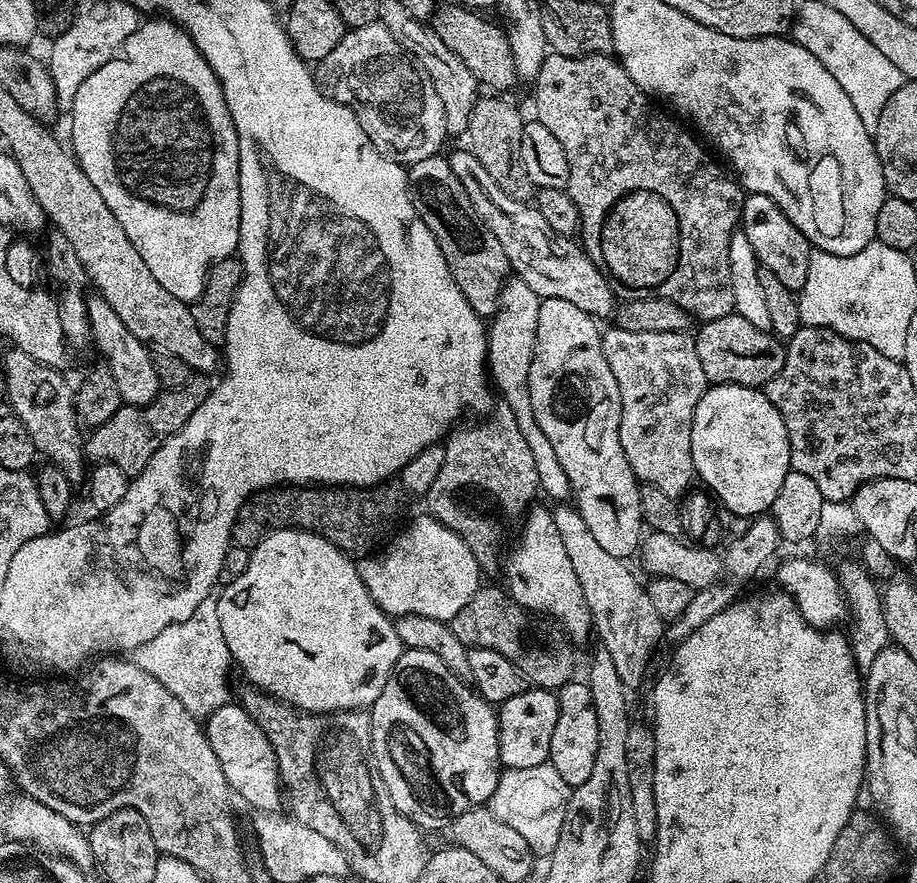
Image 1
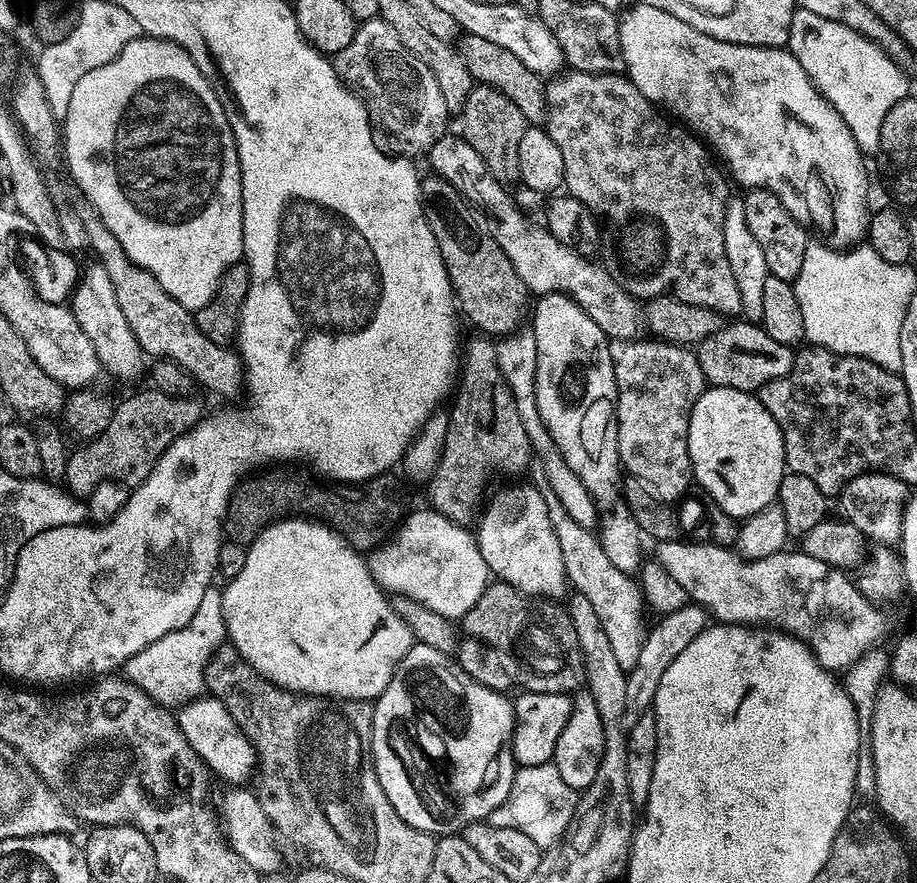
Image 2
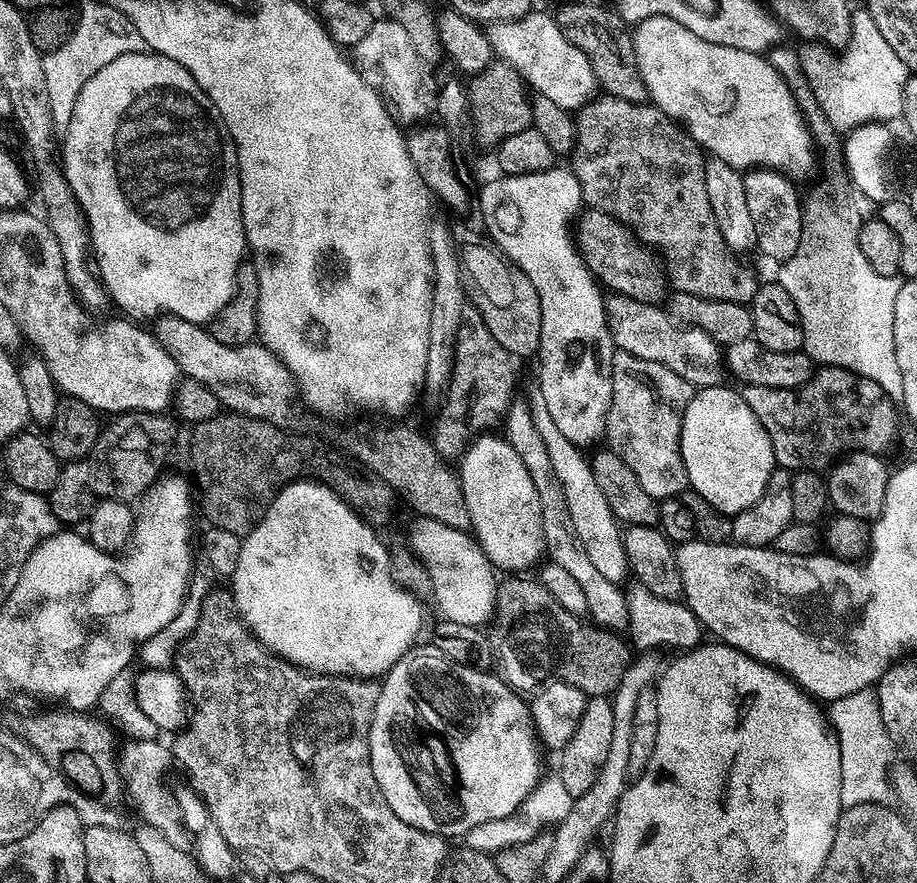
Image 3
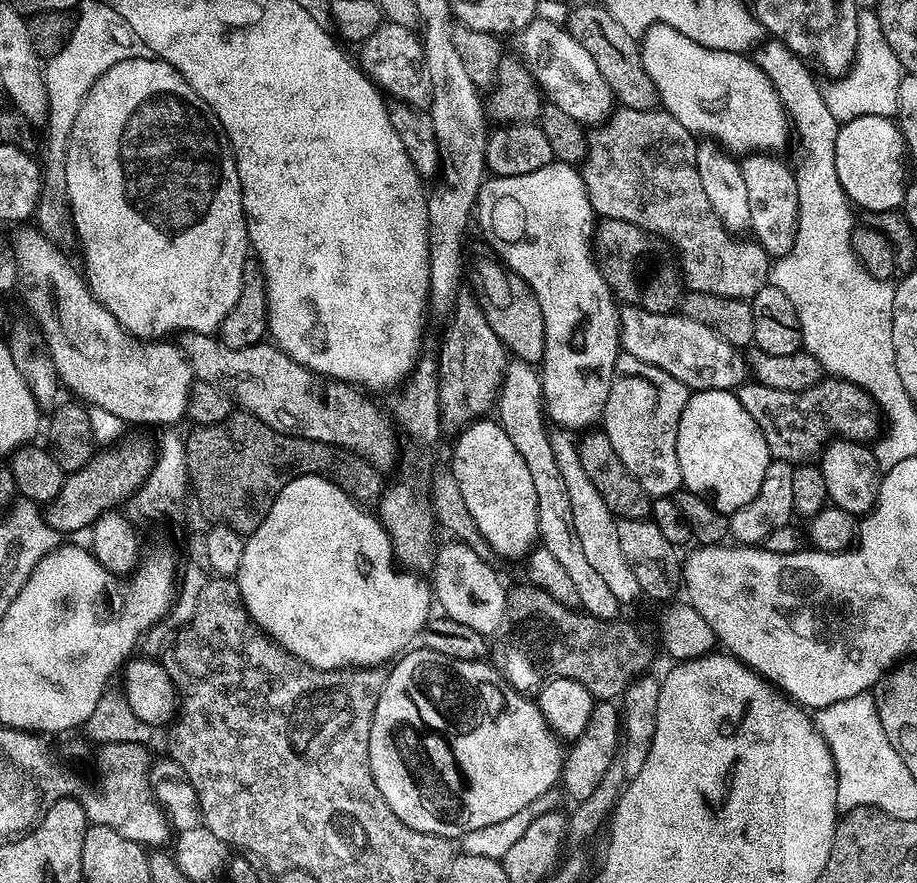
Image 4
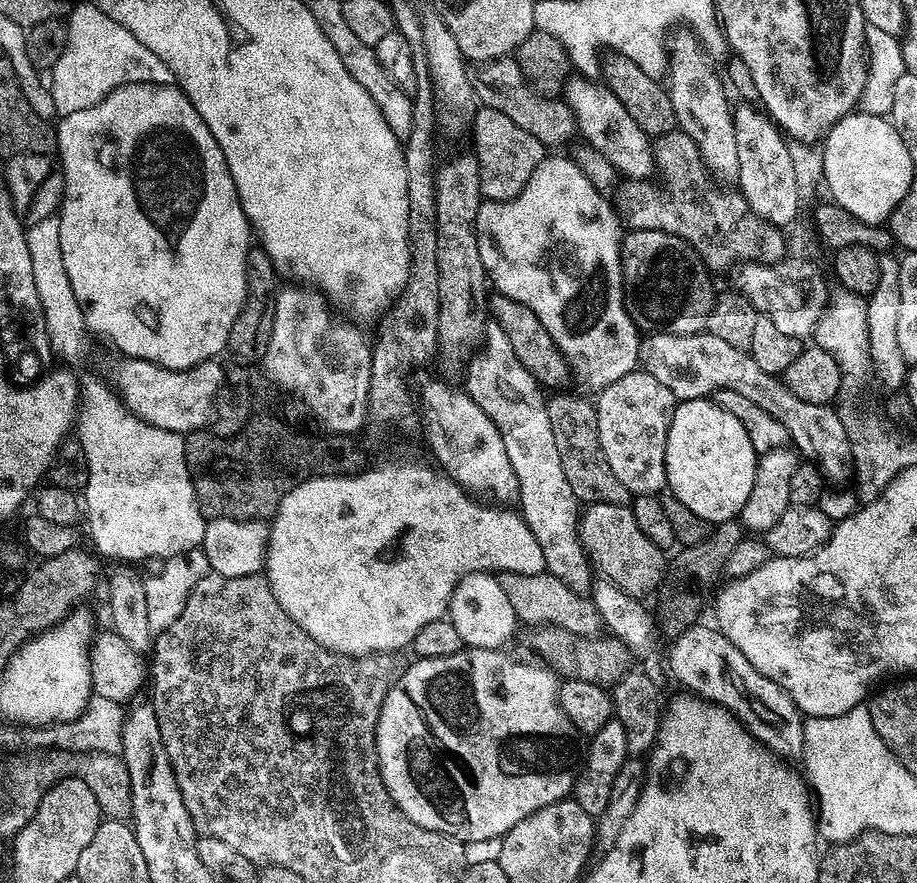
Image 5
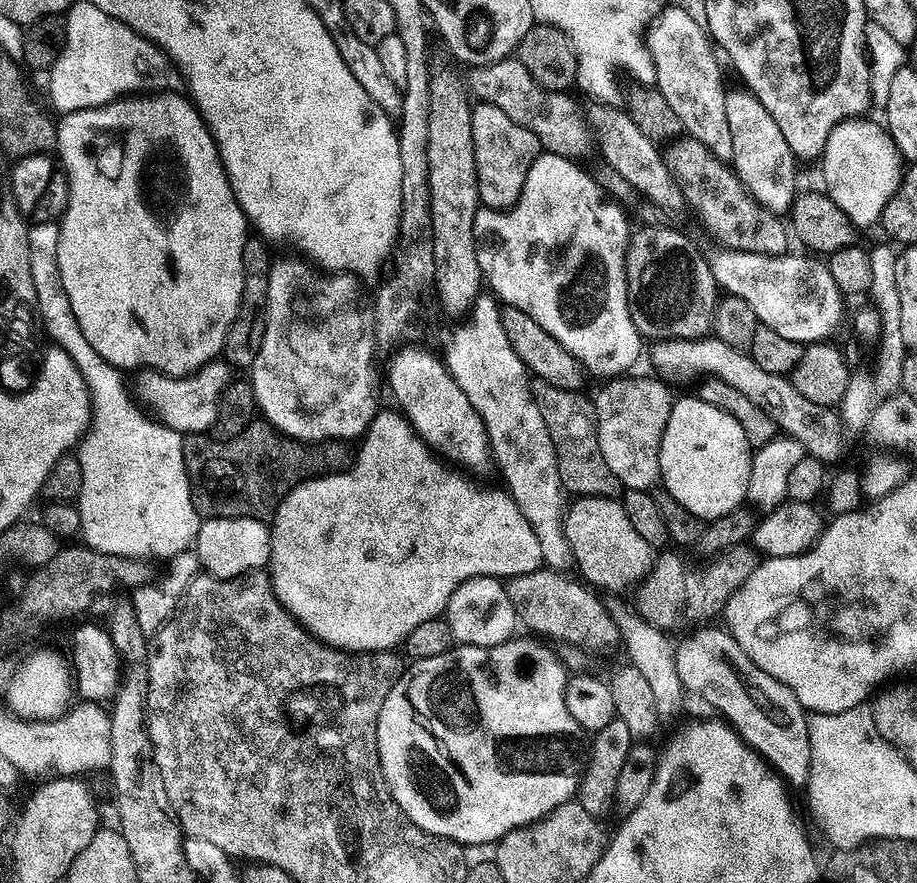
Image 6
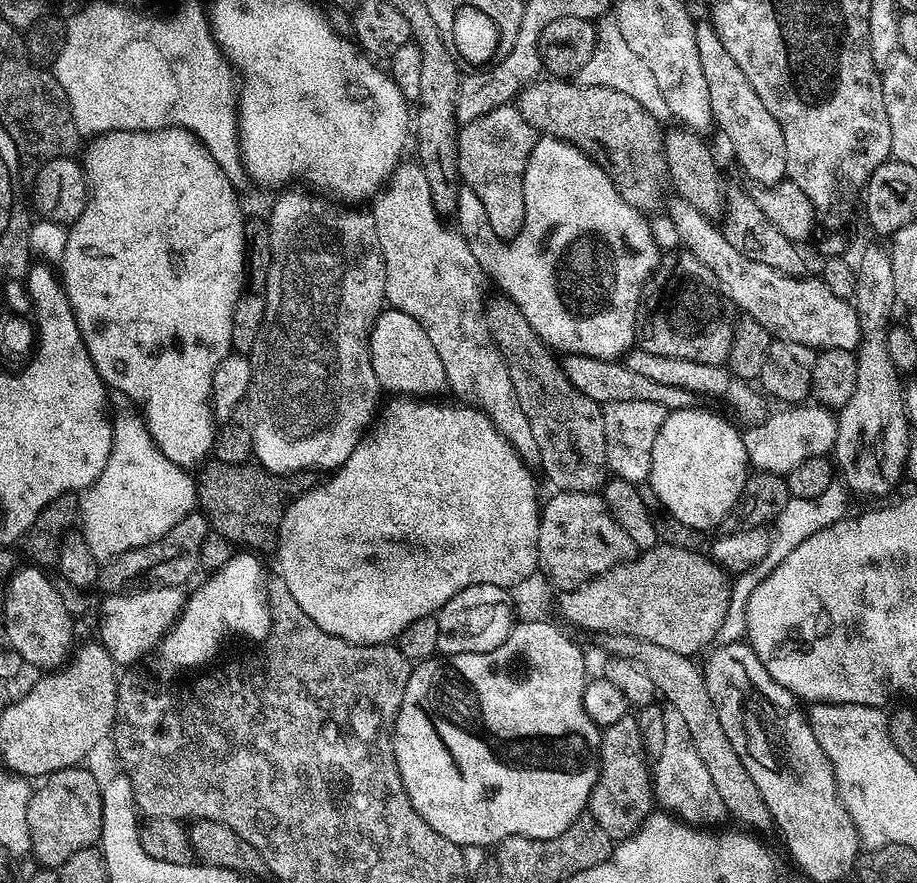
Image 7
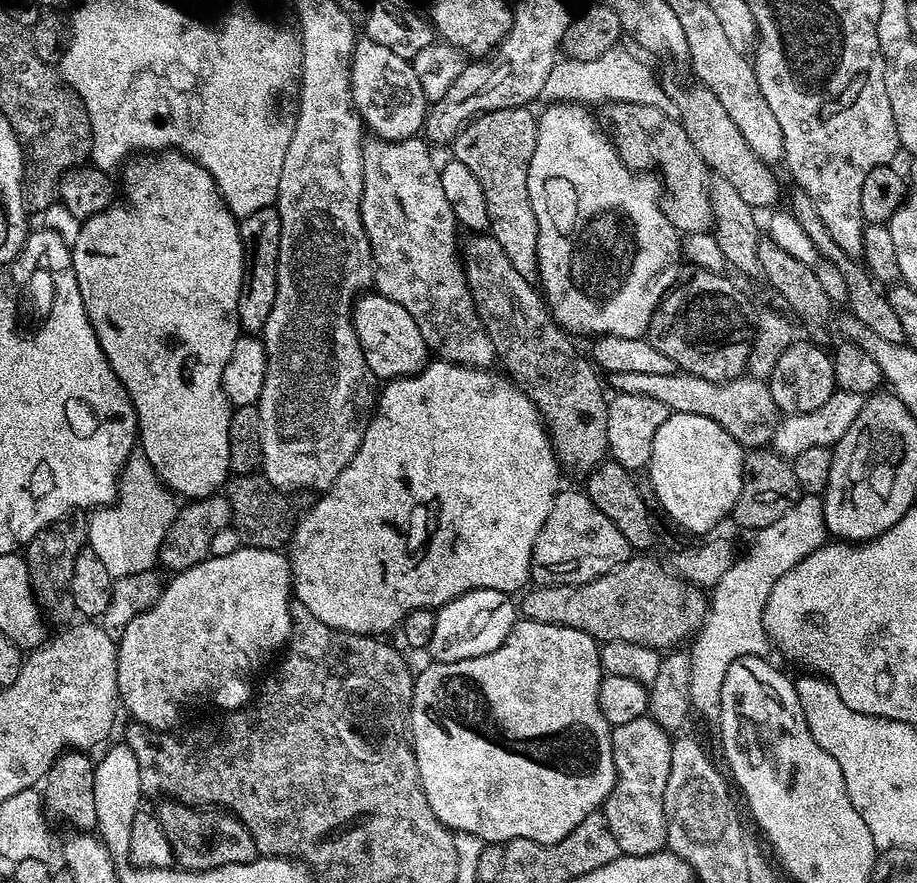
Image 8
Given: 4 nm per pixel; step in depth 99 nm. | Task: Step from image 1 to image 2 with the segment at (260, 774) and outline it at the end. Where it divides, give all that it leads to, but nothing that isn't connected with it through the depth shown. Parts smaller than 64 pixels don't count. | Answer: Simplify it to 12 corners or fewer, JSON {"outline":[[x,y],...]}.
{"outline":[[201,694],[174,719],[213,777],[240,786],[256,752],[224,703]]}

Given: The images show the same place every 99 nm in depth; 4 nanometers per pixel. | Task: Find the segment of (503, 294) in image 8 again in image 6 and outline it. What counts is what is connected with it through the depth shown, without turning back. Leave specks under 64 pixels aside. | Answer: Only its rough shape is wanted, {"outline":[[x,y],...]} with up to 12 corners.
{"outline":[[533,379],[558,478],[576,498],[619,497],[595,403]]}

